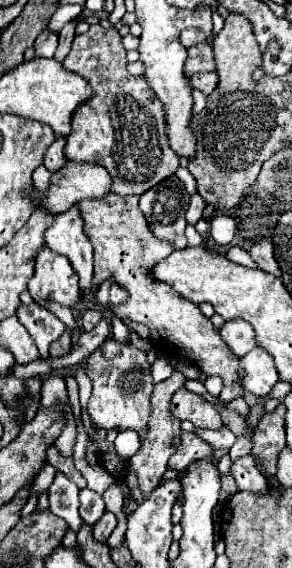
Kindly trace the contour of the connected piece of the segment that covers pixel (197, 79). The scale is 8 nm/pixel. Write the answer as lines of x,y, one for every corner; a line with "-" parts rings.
195,73
191,79
189,79
189,85
193,89
199,89
203,91
205,95
209,95
215,87
217,87
217,75
215,73

